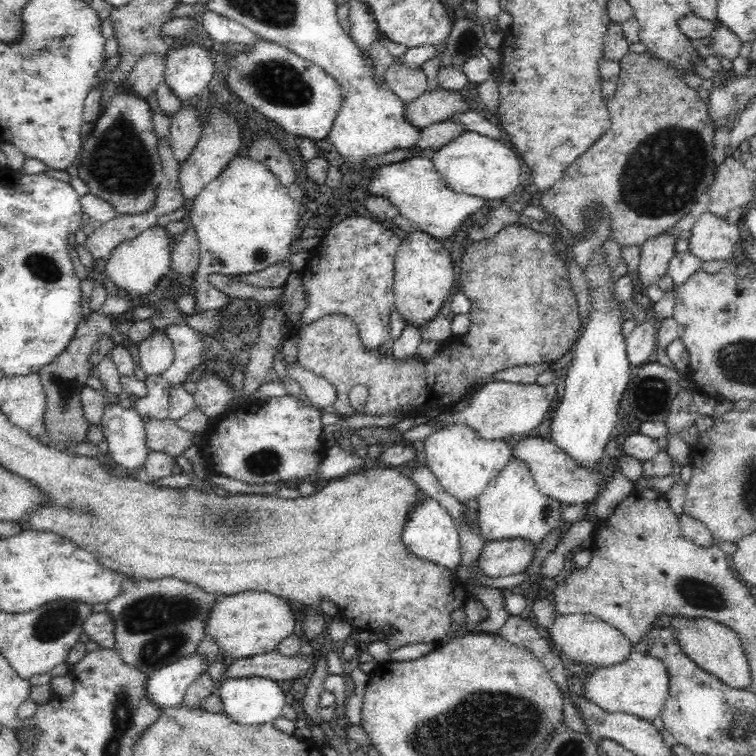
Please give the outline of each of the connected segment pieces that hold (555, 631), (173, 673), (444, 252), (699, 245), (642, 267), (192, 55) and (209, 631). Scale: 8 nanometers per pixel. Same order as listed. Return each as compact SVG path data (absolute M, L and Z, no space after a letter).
M589 614L558 615L549 633L550 644L559 654L566 654L576 663L597 664L600 668L625 661L635 647L611 624Z
M196 652L162 666L147 678L145 696L162 709L181 707L187 688L201 672L207 672L211 662Z
M415 229L402 240L401 244L398 245L394 261L393 291L394 306L396 311L404 317L406 325L412 323L421 330L424 323L430 322L431 318L439 315L438 310L440 310L444 300L448 298L452 286L454 286L454 276L454 265L452 265L450 252L432 235Z
M702 213L691 226L689 232L689 252L691 256L698 257L701 262L710 260L726 260L733 256L734 246L740 241L738 225L732 225L724 218L718 218L712 213Z
M666 232L646 240L641 244L640 261L638 266L638 282L642 288L656 284L667 274L669 260L676 252L675 240L678 237L666 235Z
M183 41L169 48L165 57L164 82L181 102L200 94L210 84L213 62L202 45Z
M248 591L218 598L205 620L205 635L218 644L219 650L234 659L250 658L269 653L275 646L294 634L295 620L286 600L269 592Z

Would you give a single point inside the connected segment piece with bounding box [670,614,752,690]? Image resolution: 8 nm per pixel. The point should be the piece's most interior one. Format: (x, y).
(716, 648)

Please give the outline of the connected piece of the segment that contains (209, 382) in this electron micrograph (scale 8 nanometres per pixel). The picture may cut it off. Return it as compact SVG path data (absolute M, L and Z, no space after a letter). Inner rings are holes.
M216 373L204 374L198 380L196 392L192 395L195 406L208 418L218 418L226 412L226 406L236 397L228 382Z

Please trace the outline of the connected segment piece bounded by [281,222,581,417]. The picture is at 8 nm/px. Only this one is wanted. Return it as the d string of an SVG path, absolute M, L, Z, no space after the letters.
M519 222L516 224L508 224L506 228L499 230L493 237L490 239L484 239L482 241L476 241L472 244L465 246L465 251L461 257L461 273L460 273L460 287L459 292L464 294L470 299L471 309L469 310L470 325L469 331L465 335L456 335L453 336L453 339L447 340L445 345L442 345L442 350L436 352L434 358L430 360L421 360L417 354L414 354L412 358L406 358L406 360L395 360L392 358L392 354L384 354L383 348L378 350L367 350L358 334L358 329L354 319L350 318L348 315L343 315L340 313L334 313L325 315L322 318L319 318L315 322L306 324L302 322L302 312L307 307L307 294L305 294L304 283L300 280L300 274L296 271L292 271L290 276L287 278L287 281L284 284L284 293L281 298L281 311L286 315L286 318L294 324L297 333L297 348L298 348L298 364L304 367L304 369L320 376L336 389L336 402L334 402L334 410L338 414L341 414L345 417L352 417L358 414L358 410L350 405L349 393L354 386L364 385L367 388L368 399L366 405L364 405L363 414L370 416L386 416L391 414L391 412L396 412L400 409L409 409L413 410L410 416L414 416L416 412L430 412L432 409L439 409L442 412L450 409L453 405L462 401L470 392L474 392L480 388L477 383L484 381L487 377L491 378L497 372L506 370L508 368L514 368L516 366L528 366L540 363L554 363L554 361L559 360L570 351L572 344L576 342L576 334L580 330L580 318L578 317L578 305L576 304L576 299L574 296L574 291L570 281L568 281L568 266L565 265L565 261L562 260L560 254L556 251L554 246L555 239L546 233L538 233L533 231L530 228L524 227Z

